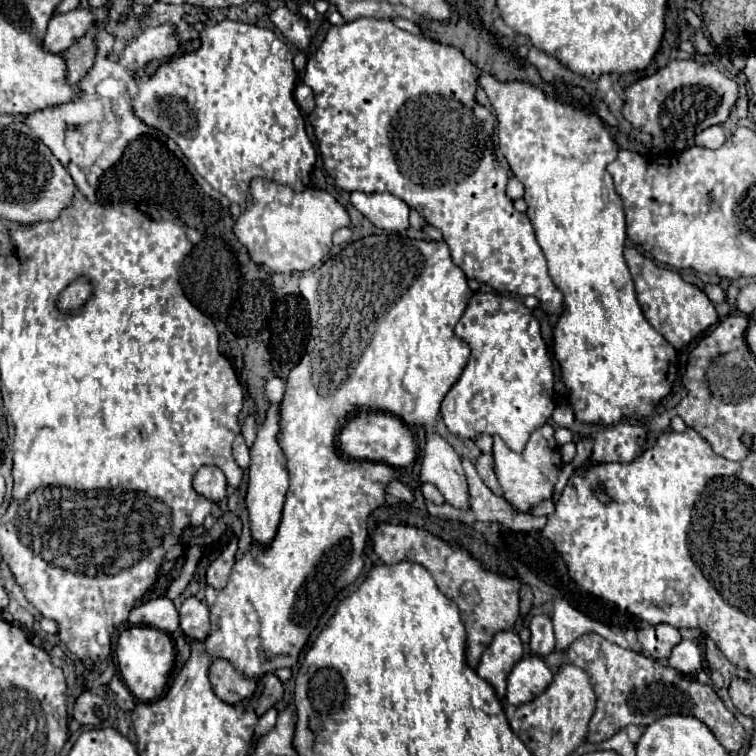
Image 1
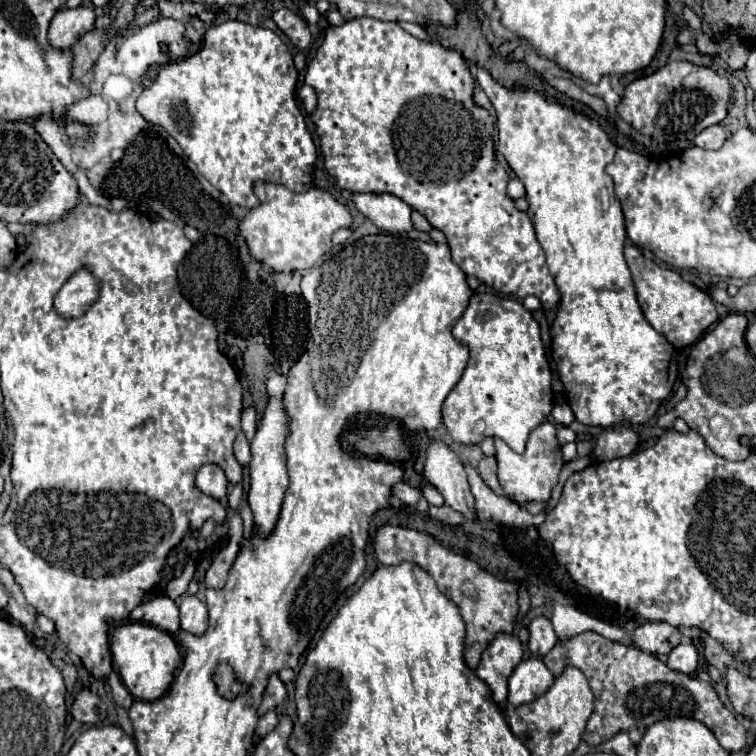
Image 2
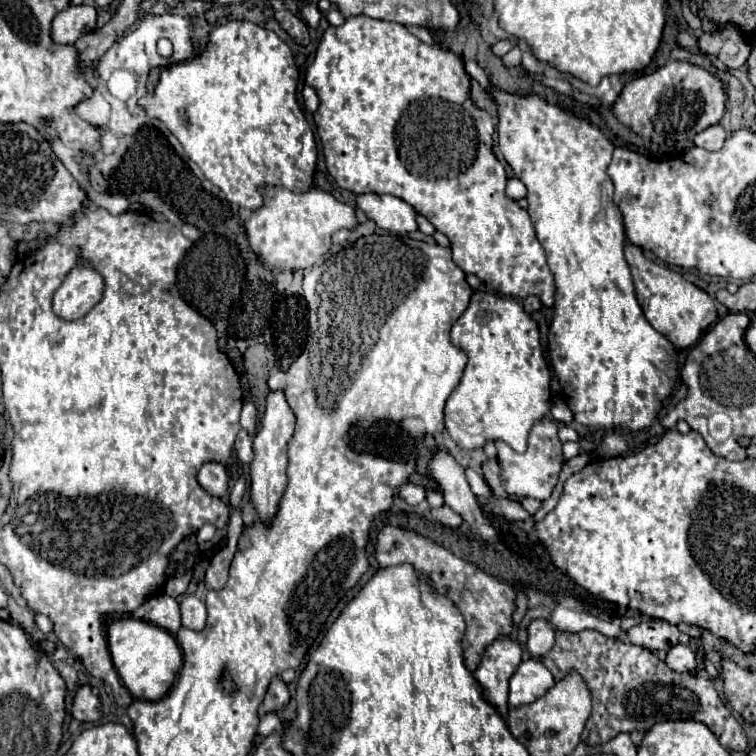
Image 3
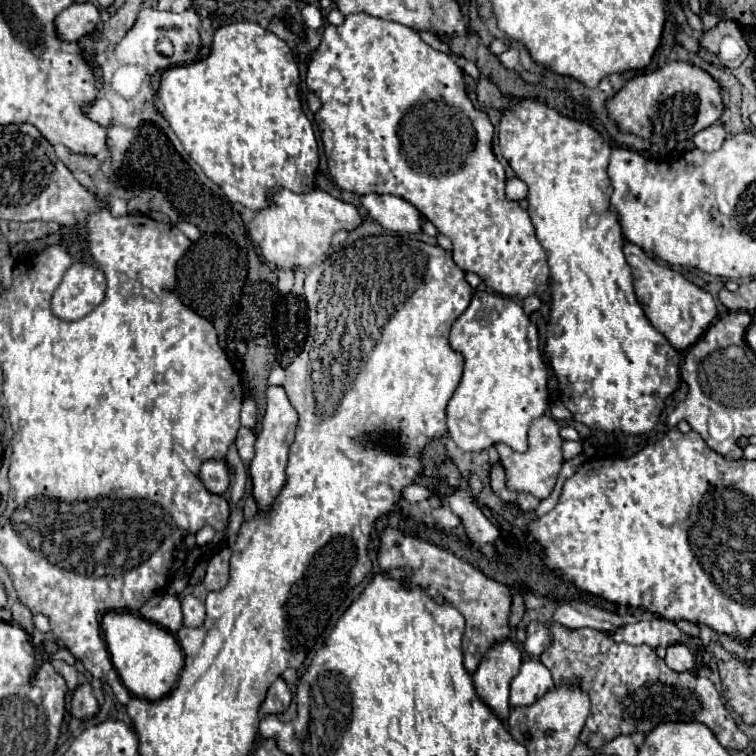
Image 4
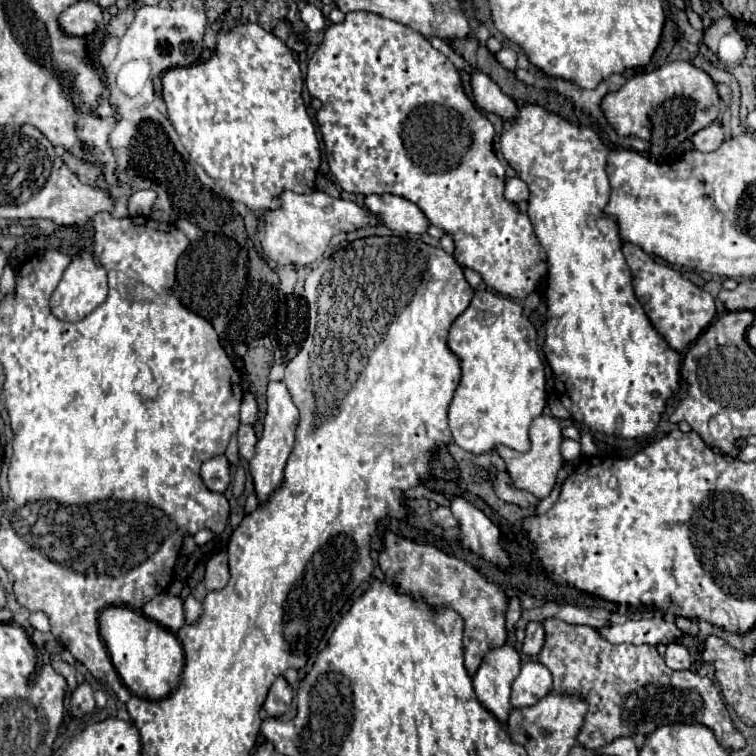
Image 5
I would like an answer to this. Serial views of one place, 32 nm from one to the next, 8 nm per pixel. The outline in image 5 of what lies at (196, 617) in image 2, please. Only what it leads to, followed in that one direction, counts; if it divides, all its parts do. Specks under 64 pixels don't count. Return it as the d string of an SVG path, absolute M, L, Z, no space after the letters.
M194 596L184 598L184 610L186 610L186 622L194 624L196 616L200 616L200 602Z

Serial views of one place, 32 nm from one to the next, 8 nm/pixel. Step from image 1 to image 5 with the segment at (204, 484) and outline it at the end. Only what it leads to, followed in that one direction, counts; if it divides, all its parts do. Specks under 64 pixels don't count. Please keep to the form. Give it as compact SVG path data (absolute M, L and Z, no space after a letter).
M224 454L214 456L202 464L202 480L214 492L224 492L230 484L230 462Z

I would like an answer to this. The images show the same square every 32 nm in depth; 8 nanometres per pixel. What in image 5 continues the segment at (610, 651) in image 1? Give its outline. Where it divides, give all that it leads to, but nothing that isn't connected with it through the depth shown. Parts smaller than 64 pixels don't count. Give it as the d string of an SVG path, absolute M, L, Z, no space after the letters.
M558 618L542 622L546 638L536 656L554 678L554 694L580 694L588 702L588 712L576 740L598 750L622 736L652 734L656 726L688 724L688 716L696 724L710 728L718 744L726 750L744 748L744 736L734 728L722 696L710 678L702 678L692 670L670 670L658 650L650 644L610 644L594 628L568 624Z

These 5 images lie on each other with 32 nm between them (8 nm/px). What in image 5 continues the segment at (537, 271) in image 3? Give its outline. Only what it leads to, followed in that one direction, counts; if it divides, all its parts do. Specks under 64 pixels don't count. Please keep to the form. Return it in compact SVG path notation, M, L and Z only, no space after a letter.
M356 10L356 12L348 12L346 20L342 24L330 26L324 32L324 40L318 46L318 50L314 52L312 60L308 62L308 74L306 74L306 86L312 98L318 98L322 102L322 108L316 114L316 120L320 118L320 132L322 132L322 140L324 140L324 148L326 148L326 158L328 158L328 166L334 174L334 178L338 180L338 184L342 186L342 190L352 192L352 194L396 194L396 196L404 196L408 200L412 200L414 204L420 204L420 208L424 208L424 214L428 216L430 224L444 228L456 244L456 262L460 266L468 266L476 272L480 272L482 280L486 282L488 288L492 288L498 294L510 296L510 298L526 298L530 292L538 290L542 284L542 278L546 276L546 252L542 248L542 244L538 242L534 228L530 224L530 218L522 212L518 212L518 206L512 202L504 200L504 166L500 164L500 160L494 154L494 136L496 130L490 124L490 120L486 118L486 114L476 108L468 96L464 94L462 88L462 80L460 74L456 70L456 66L436 48L432 48L432 44L418 34L416 30L386 20L380 14L374 12L364 12L364 10Z

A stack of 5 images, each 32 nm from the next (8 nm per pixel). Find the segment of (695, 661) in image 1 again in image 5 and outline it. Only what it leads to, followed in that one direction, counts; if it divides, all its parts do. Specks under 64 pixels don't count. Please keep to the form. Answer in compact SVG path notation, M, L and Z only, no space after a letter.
M668 644L664 658L672 670L688 670L692 664L692 658L690 658L686 646L682 646L682 644Z

